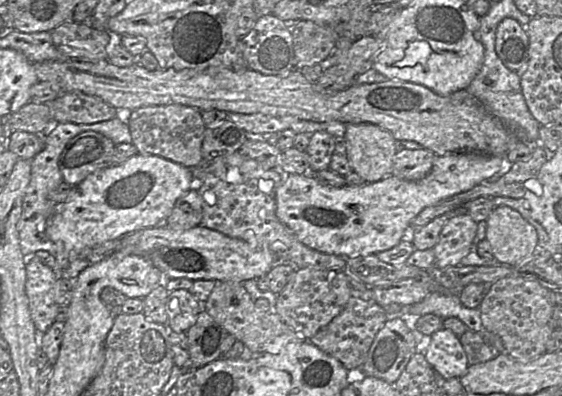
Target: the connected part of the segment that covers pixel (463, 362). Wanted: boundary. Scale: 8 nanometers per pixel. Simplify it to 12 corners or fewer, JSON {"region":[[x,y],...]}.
{"region":[[431,335],[425,359],[444,379],[469,367],[459,337]]}

